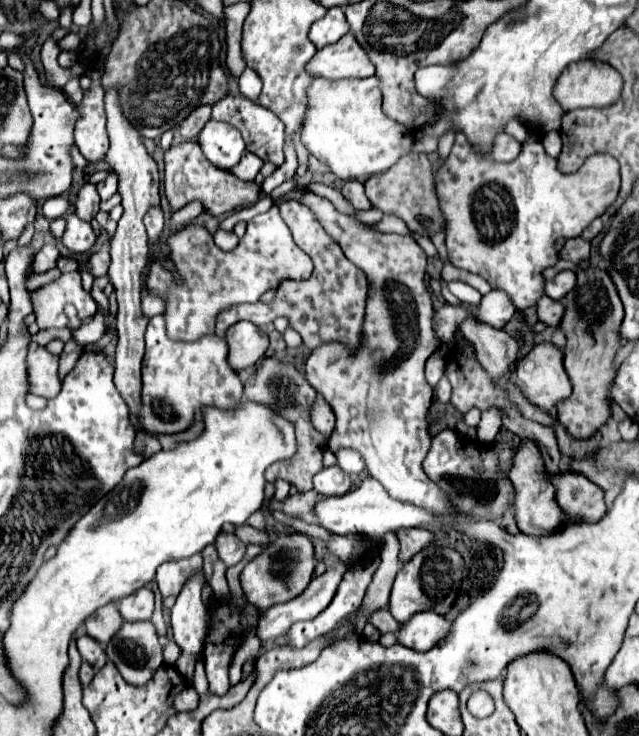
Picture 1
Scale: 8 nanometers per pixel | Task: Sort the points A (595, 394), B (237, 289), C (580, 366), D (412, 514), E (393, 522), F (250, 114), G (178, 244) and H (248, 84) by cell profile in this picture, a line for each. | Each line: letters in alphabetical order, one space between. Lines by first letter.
A C
B G
D E
F
H

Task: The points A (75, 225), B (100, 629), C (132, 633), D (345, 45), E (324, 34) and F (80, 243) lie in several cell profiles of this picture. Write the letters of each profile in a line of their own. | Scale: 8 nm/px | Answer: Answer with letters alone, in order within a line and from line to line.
A F
B
C
D
E

